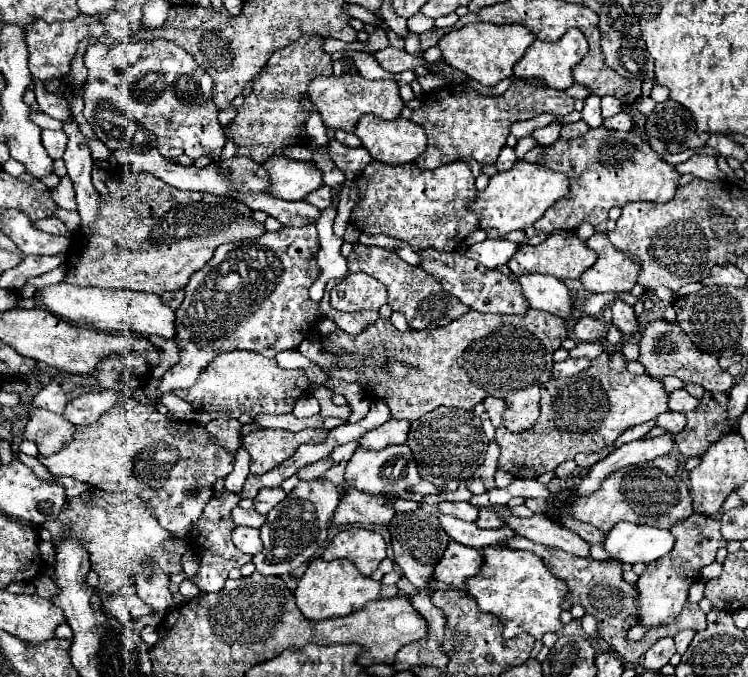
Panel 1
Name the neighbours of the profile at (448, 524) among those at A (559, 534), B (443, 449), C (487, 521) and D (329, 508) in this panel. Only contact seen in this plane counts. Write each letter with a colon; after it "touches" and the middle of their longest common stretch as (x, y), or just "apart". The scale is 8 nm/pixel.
A: touches (509, 529)
B: apart
C: touches (486, 528)
D: apart

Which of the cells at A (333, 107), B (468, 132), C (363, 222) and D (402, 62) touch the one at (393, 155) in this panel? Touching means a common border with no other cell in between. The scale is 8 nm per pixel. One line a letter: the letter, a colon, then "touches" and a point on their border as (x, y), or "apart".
A: touches (377, 117)
B: touches (425, 135)
C: touches (393, 164)
D: apart

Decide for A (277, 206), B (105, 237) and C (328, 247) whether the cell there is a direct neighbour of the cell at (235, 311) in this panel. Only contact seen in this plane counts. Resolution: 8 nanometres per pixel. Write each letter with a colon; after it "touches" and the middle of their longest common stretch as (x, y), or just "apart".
A: touches (300, 227)
B: touches (215, 250)
C: touches (317, 265)

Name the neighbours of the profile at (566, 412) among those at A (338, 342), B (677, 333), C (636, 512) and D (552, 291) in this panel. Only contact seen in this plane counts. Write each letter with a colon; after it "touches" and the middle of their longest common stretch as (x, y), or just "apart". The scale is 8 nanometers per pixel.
A: touches (506, 407)
B: touches (653, 377)
C: apart
D: apart

